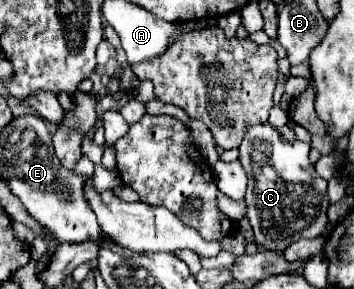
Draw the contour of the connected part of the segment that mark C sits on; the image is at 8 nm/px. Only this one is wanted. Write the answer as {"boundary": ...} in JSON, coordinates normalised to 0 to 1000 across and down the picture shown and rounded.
{"boundary":[[[771,370],[760,391],[760,419],[749,433],[715,433],[698,453],[698,467],[675,509],[675,557],[703,612],[692,702],[698,702],[698,758],[720,799],[720,841],[737,848],[743,862],[782,869],[782,875],[799,875],[811,862],[811,848],[822,848],[845,827],[890,827],[895,813],[924,820],[935,799],[929,758],[924,758],[924,716],[929,716],[924,626],[895,606],[884,564],[873,557],[873,516],[879,516],[873,495],[850,495],[850,488],[816,495],[771,446],[771,439],[805,433],[805,419],[816,419],[811,391],[794,370]]]}

